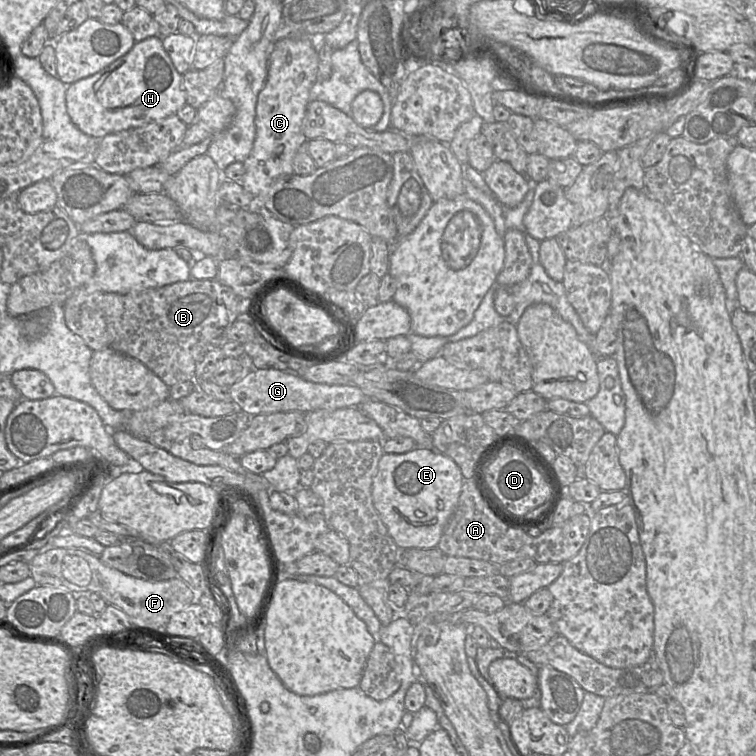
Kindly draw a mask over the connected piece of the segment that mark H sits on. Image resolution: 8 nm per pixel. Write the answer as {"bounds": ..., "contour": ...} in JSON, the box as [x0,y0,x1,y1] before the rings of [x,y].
{"bounds":[66,35,186,139],"contour":[[[159,35],[135,42],[131,50],[102,71],[78,80],[66,90],[66,107],[74,125],[98,139],[175,115],[186,104],[183,75],[174,67]]]}

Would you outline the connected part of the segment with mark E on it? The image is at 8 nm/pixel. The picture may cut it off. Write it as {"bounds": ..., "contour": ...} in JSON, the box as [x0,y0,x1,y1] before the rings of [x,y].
{"bounds":[372,449,463,549],"contour":[[[435,449],[383,453],[372,482],[372,502],[399,549],[436,548],[461,493],[463,475],[450,457]]]}

